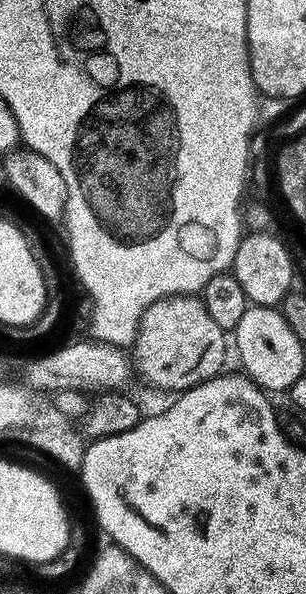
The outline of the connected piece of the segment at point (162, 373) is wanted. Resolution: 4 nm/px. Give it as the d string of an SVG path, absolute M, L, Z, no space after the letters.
M199 296L161 297L146 307L140 320L134 342L135 372L146 384L156 389L169 389L172 395L193 389L225 368L224 337L225 330L210 319L210 311L206 311Z

